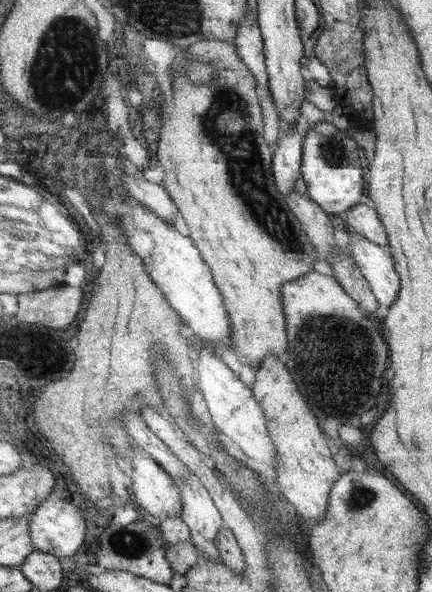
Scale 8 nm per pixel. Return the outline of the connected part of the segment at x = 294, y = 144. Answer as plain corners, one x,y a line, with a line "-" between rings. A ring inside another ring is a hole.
296,123
289,130
284,130
280,145
272,157
274,180
278,190
286,197
295,189
297,179
302,177
302,157
305,139
295,128

